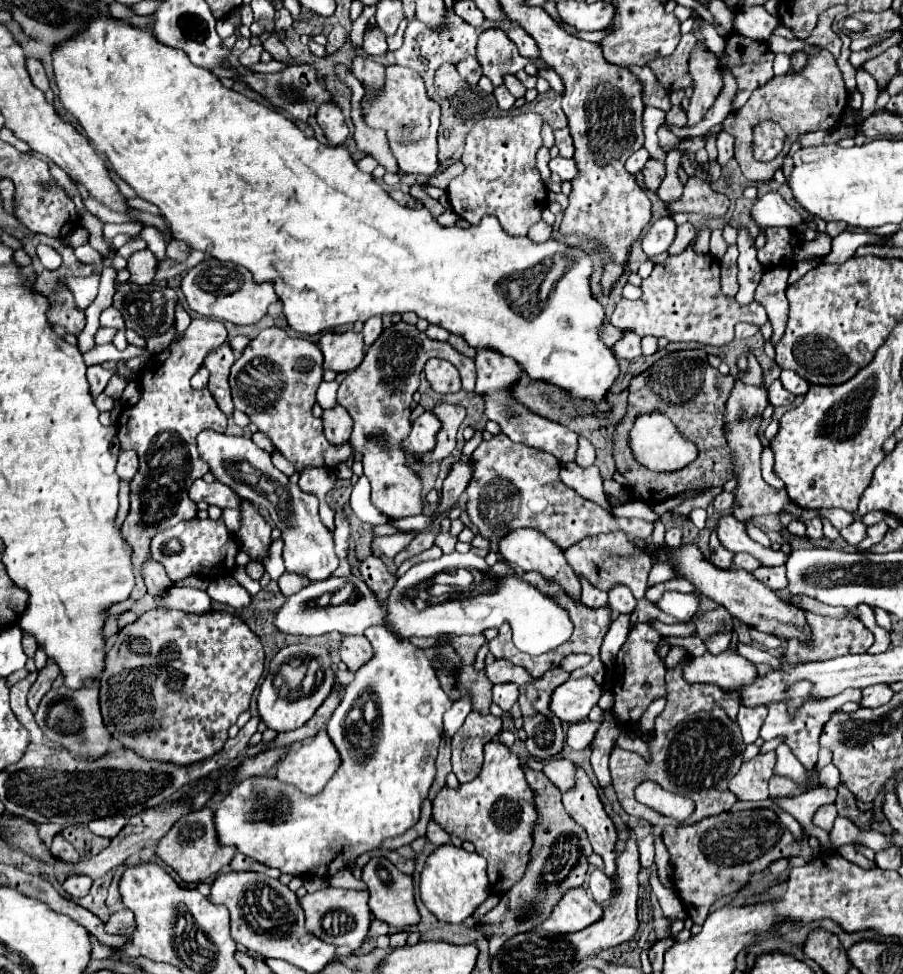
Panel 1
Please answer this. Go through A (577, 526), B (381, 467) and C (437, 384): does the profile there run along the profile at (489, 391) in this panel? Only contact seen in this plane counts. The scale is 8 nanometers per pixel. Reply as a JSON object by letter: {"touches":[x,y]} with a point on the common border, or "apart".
{"A":{"touches":[532,447]},"B":{"touches":[476,375]},"C":"apart"}

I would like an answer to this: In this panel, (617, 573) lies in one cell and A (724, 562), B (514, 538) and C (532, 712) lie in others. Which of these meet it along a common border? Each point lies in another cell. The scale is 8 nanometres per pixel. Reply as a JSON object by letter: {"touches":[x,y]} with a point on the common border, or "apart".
{"A":"apart","B":{"touches":[569,565]},"C":"apart"}

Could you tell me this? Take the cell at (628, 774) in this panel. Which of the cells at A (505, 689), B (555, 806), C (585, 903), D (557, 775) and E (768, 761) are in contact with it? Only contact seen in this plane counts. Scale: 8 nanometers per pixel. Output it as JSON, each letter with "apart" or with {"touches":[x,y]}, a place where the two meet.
{"A":"apart","B":"apart","C":"apart","D":"apart","E":{"touches":[729,780]}}

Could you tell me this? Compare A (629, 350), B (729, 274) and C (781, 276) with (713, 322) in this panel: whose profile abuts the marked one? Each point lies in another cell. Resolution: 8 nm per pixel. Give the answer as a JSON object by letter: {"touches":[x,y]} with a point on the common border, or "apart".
{"A":{"touches":[633,332]},"B":{"touches":[720,285]},"C":{"touches":[763,308]}}

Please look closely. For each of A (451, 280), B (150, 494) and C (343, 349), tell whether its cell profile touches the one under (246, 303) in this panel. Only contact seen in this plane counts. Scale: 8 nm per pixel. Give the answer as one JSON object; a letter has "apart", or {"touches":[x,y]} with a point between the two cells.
{"A":{"touches":[247,270]},"B":{"touches":[213,318]},"C":"apart"}

